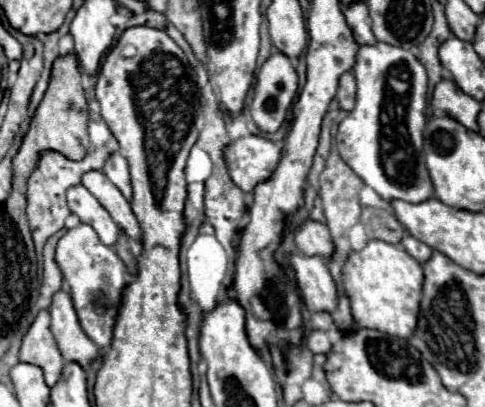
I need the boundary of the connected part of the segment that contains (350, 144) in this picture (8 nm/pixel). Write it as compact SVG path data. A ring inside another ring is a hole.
M377 42L377 44L361 44L359 50L357 50L357 58L355 58L355 66L353 66L353 76L357 80L357 102L355 102L355 108L349 112L349 116L339 124L339 132L337 132L337 150L341 154L341 158L353 168L353 172L357 176L361 176L361 180L371 186L383 200L405 200L405 202L423 202L423 200L429 200L433 196L433 184L429 180L429 172L425 168L425 156L423 156L423 126L425 126L425 96L427 96L427 74L425 74L425 68L423 64L405 48L395 48L391 44L385 44L385 42Z

